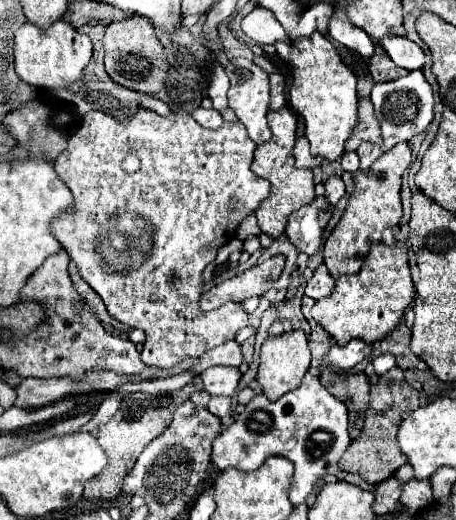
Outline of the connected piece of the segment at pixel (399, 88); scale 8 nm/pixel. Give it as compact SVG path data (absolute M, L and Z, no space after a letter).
M412 71L406 77L400 77L400 79L394 79L394 81L388 81L388 83L376 83L372 87L370 99L372 99L372 105L374 105L374 115L376 115L376 119L380 123L380 129L382 129L382 145L374 145L374 143L364 141L358 147L356 153L360 157L360 169L364 169L364 171L382 153L392 149L396 143L410 141L414 135L424 133L428 129L428 125L432 123L432 119L434 119L434 111L432 111L434 95L432 95L432 87L424 79L422 71Z

